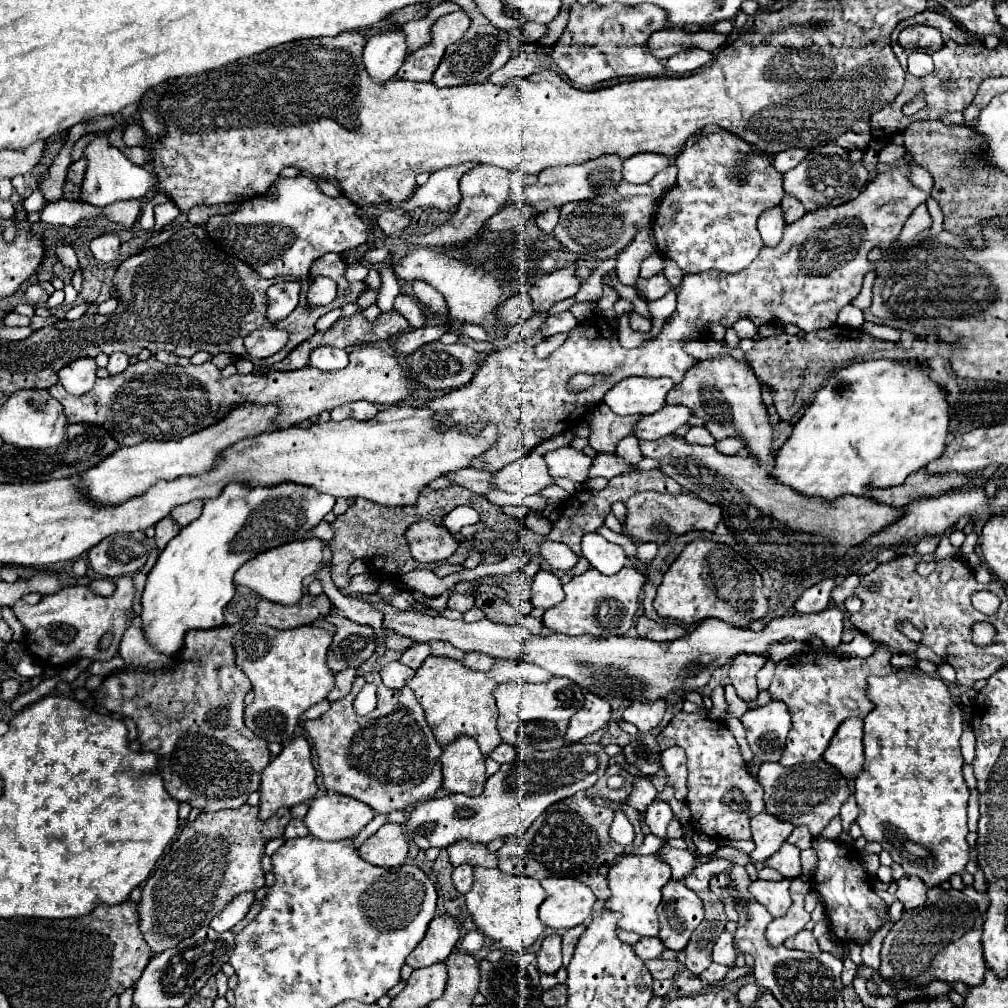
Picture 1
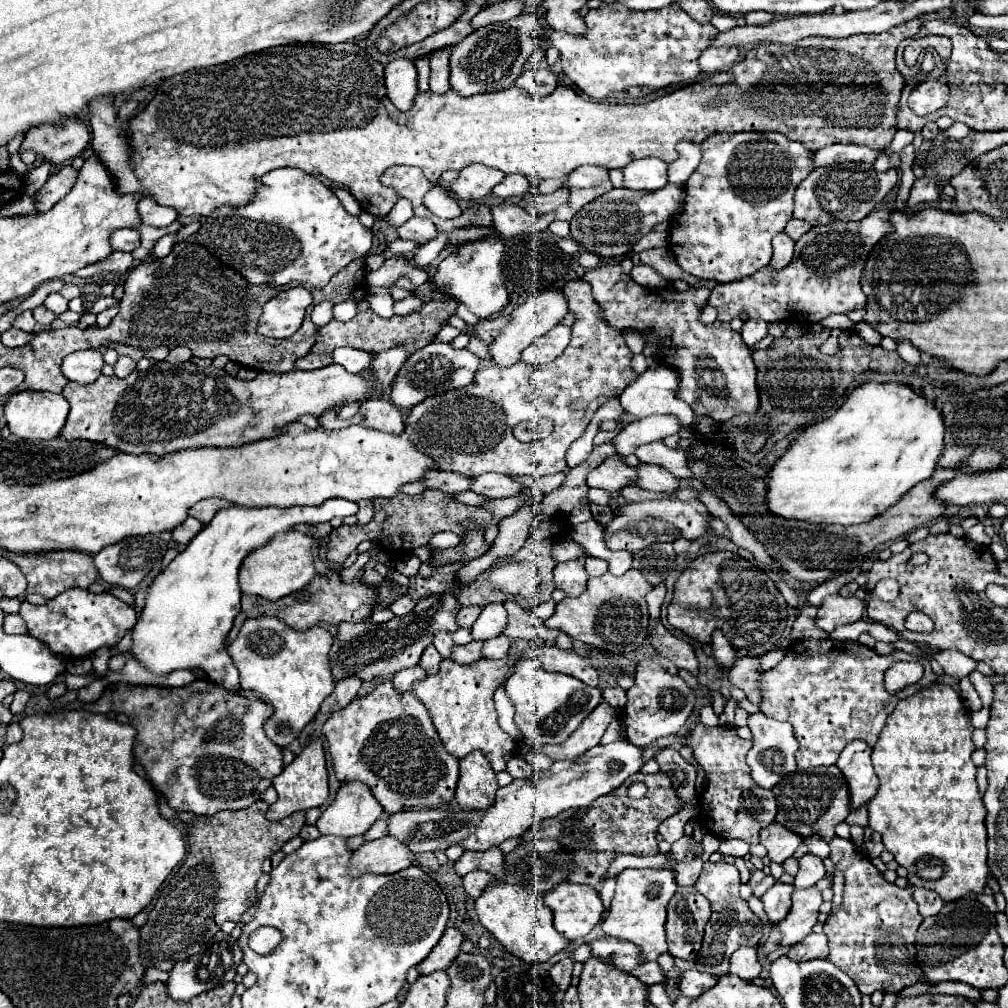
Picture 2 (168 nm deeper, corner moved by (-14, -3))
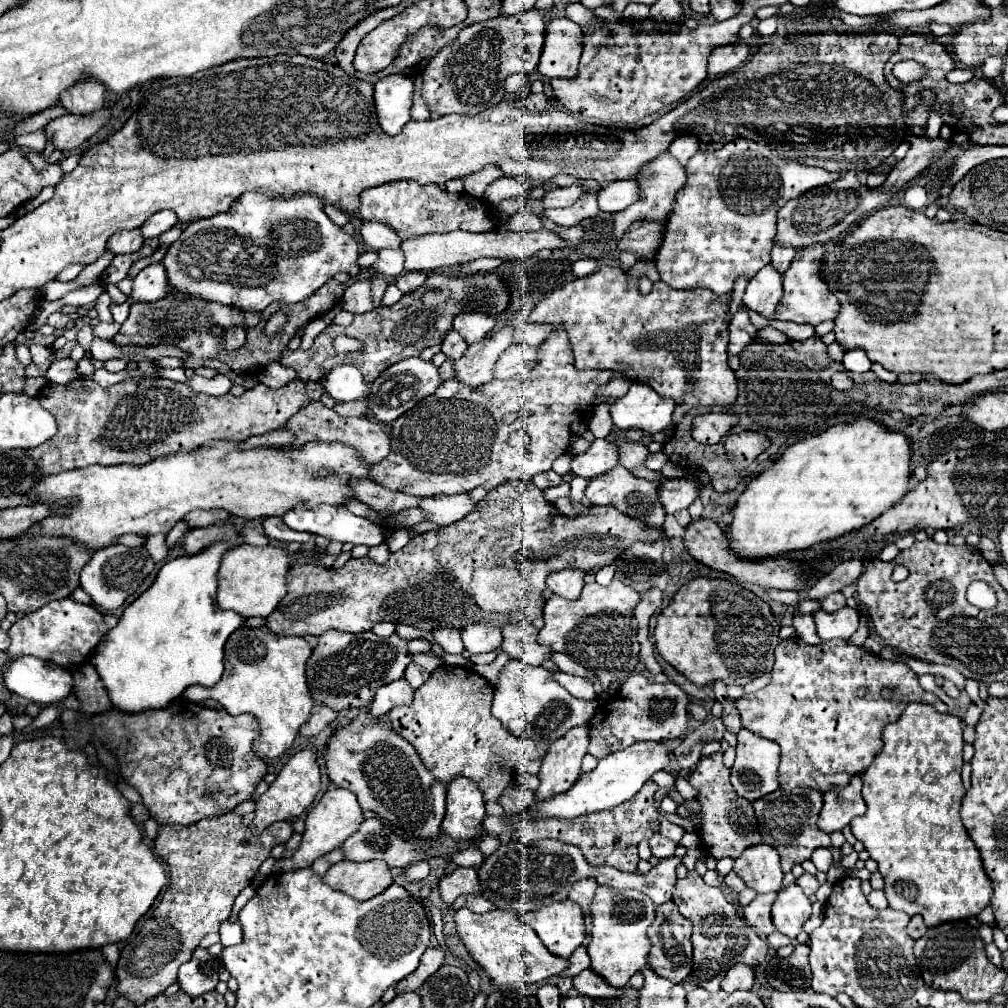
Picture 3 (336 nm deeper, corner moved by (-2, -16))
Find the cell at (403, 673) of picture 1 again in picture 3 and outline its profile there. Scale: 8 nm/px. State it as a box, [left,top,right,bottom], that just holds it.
[368,678,414,718]

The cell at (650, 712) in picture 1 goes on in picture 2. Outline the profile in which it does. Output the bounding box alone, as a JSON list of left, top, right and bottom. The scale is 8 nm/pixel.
[620,659,696,747]

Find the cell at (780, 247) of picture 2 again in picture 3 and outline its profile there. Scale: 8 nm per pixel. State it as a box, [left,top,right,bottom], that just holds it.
[742,264,782,320]

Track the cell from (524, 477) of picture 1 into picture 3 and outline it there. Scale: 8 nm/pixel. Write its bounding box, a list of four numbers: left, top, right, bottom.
[418,494,476,526]

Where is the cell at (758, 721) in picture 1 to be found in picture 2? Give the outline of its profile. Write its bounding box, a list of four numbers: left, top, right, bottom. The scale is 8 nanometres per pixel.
[748,713,798,789]

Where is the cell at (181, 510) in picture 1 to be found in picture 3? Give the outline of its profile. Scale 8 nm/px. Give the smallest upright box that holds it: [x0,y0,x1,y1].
[184,510,230,528]

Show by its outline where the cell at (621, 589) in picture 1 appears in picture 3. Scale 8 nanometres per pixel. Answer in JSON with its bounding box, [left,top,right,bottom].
[538,580,640,688]

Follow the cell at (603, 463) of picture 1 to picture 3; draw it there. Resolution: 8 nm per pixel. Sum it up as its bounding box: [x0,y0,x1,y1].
[660,478,698,514]

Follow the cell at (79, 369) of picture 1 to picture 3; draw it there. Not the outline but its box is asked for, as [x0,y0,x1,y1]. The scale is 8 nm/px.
[46,358,78,384]

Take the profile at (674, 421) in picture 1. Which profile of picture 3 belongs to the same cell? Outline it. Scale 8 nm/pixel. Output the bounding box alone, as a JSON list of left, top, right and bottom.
[570,440,618,478]

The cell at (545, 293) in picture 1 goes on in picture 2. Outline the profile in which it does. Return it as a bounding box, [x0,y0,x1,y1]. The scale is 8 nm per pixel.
[490,289,568,367]

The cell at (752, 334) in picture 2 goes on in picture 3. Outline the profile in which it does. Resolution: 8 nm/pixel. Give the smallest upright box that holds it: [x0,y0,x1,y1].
[728,308,756,354]

